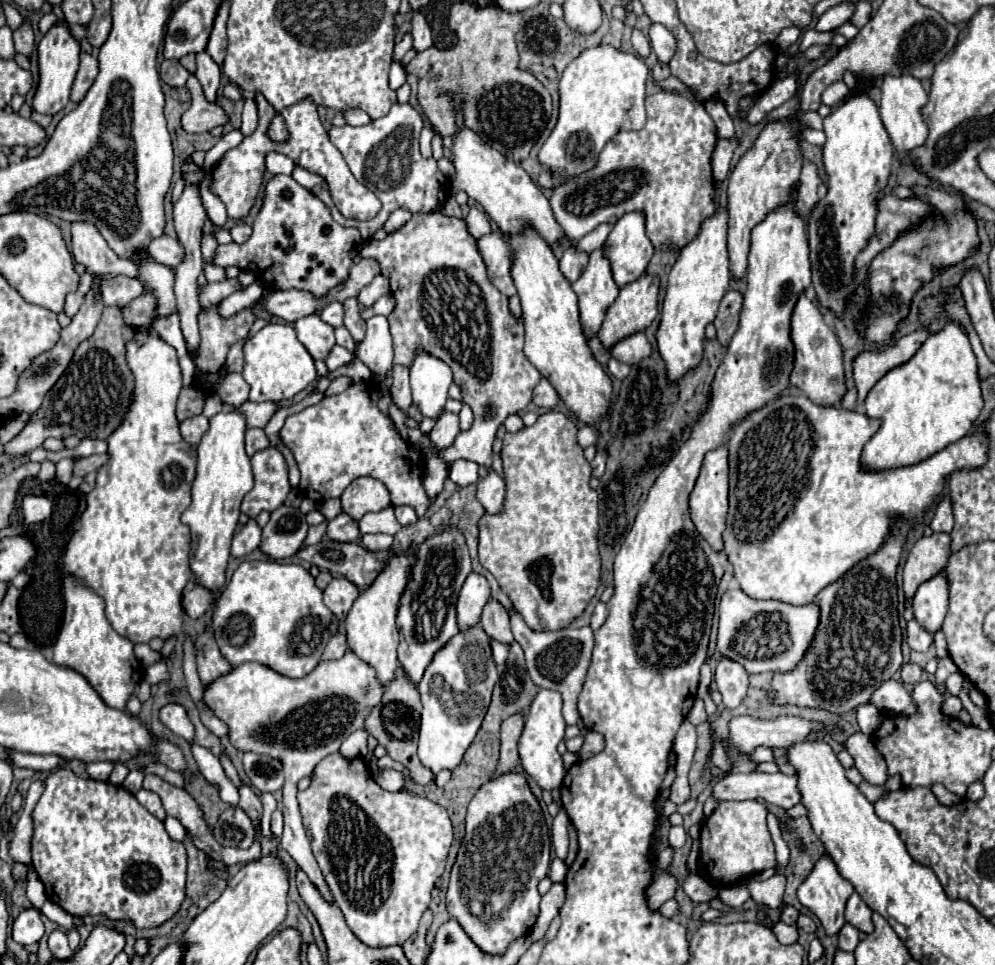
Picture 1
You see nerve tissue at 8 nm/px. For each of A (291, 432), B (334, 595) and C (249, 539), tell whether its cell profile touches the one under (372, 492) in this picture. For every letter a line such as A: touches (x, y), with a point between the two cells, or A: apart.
A: touches (375, 479)
B: apart
C: apart

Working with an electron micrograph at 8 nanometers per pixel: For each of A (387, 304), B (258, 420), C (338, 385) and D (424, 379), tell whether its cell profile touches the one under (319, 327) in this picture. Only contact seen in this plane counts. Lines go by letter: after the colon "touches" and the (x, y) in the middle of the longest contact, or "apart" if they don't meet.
A: apart
B: apart
C: apart
D: apart

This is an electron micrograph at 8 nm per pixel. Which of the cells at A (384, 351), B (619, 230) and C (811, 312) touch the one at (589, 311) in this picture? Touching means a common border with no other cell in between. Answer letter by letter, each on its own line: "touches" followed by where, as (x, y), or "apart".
A: apart
B: touches (611, 267)
C: apart

